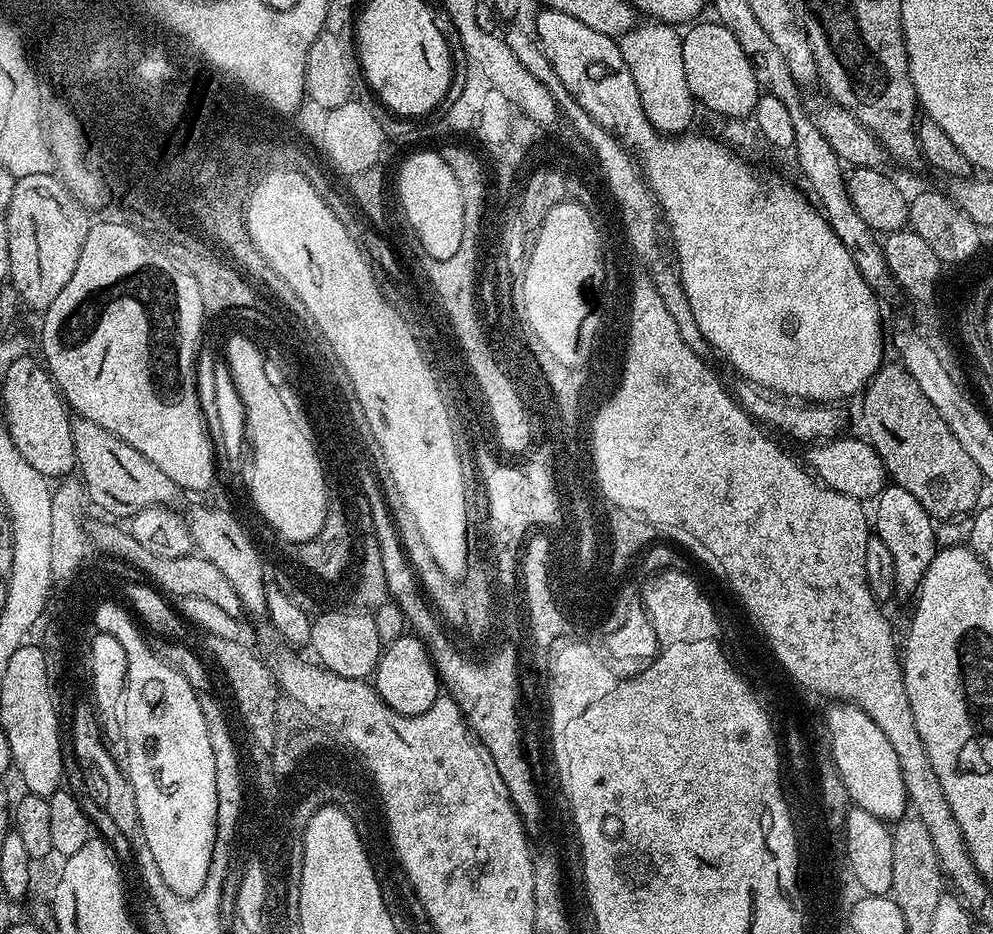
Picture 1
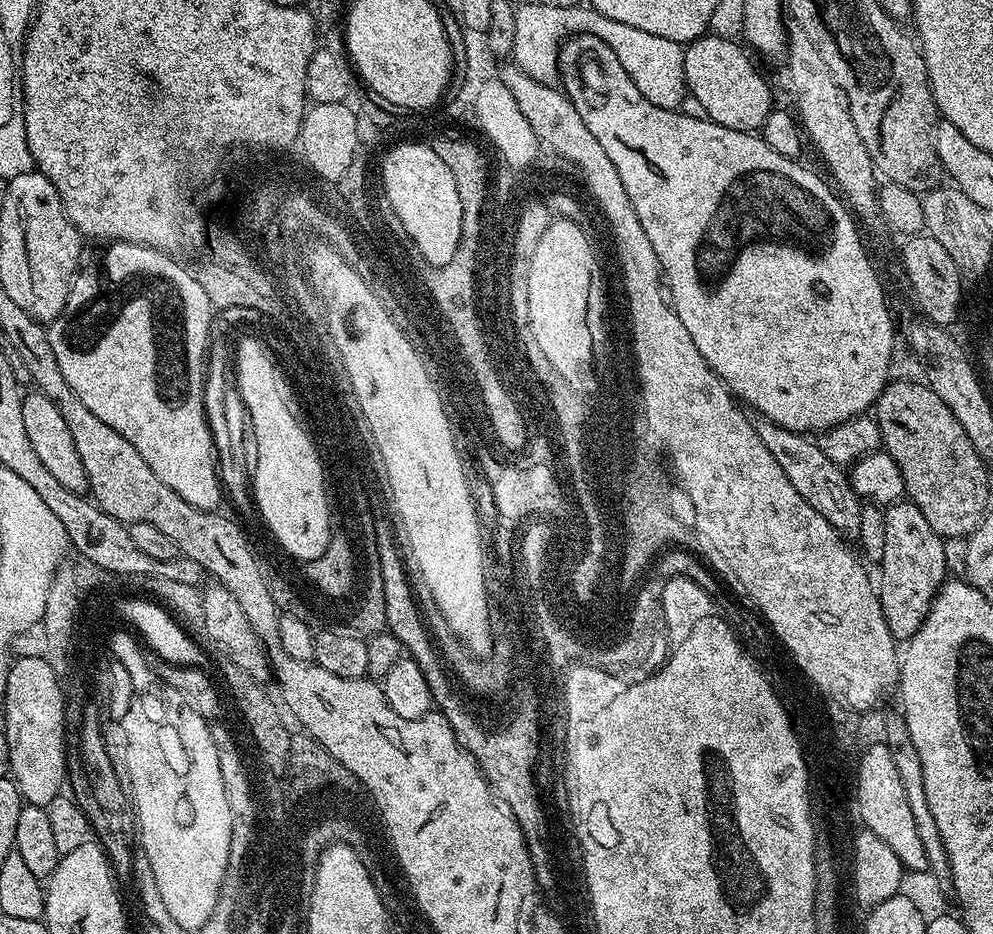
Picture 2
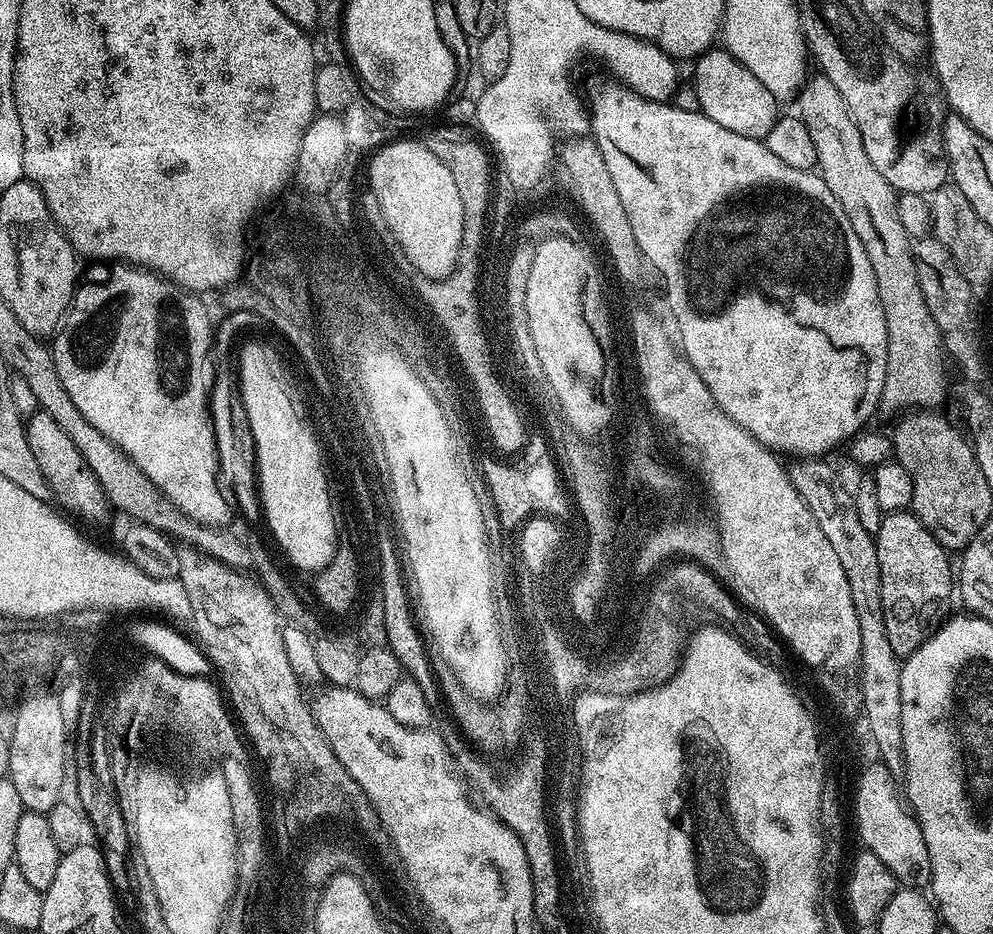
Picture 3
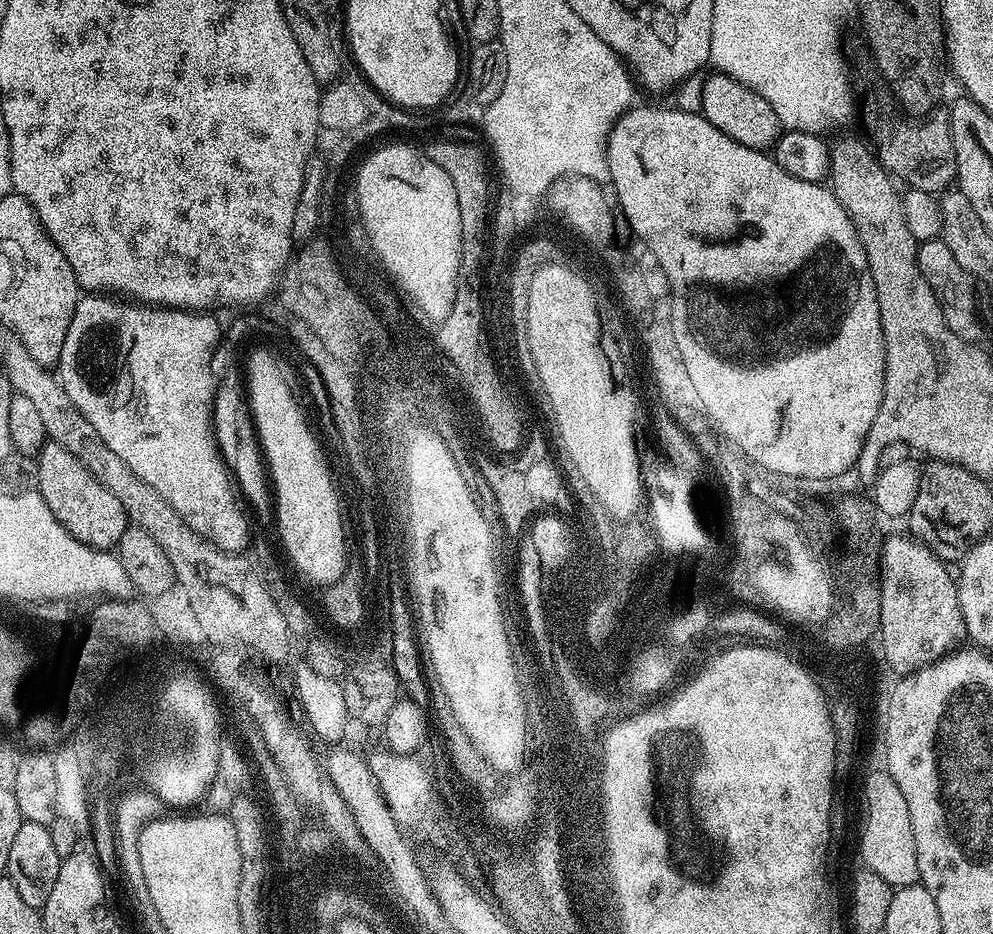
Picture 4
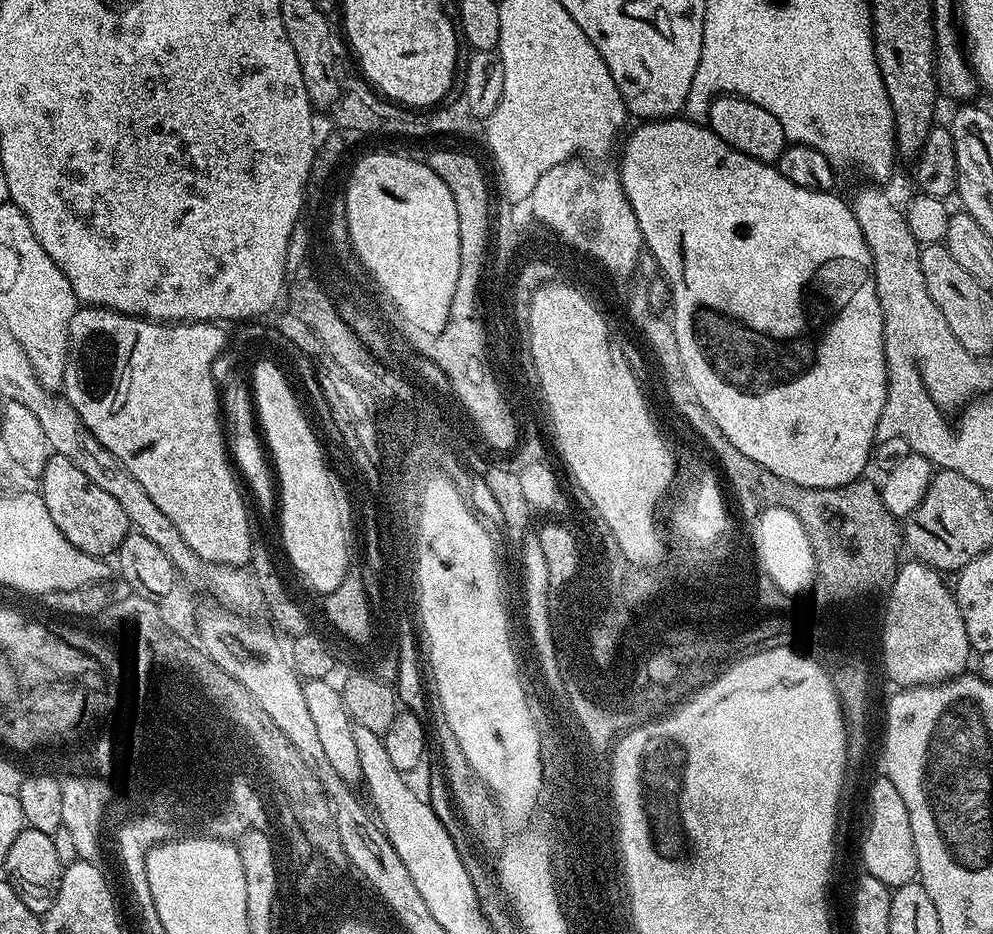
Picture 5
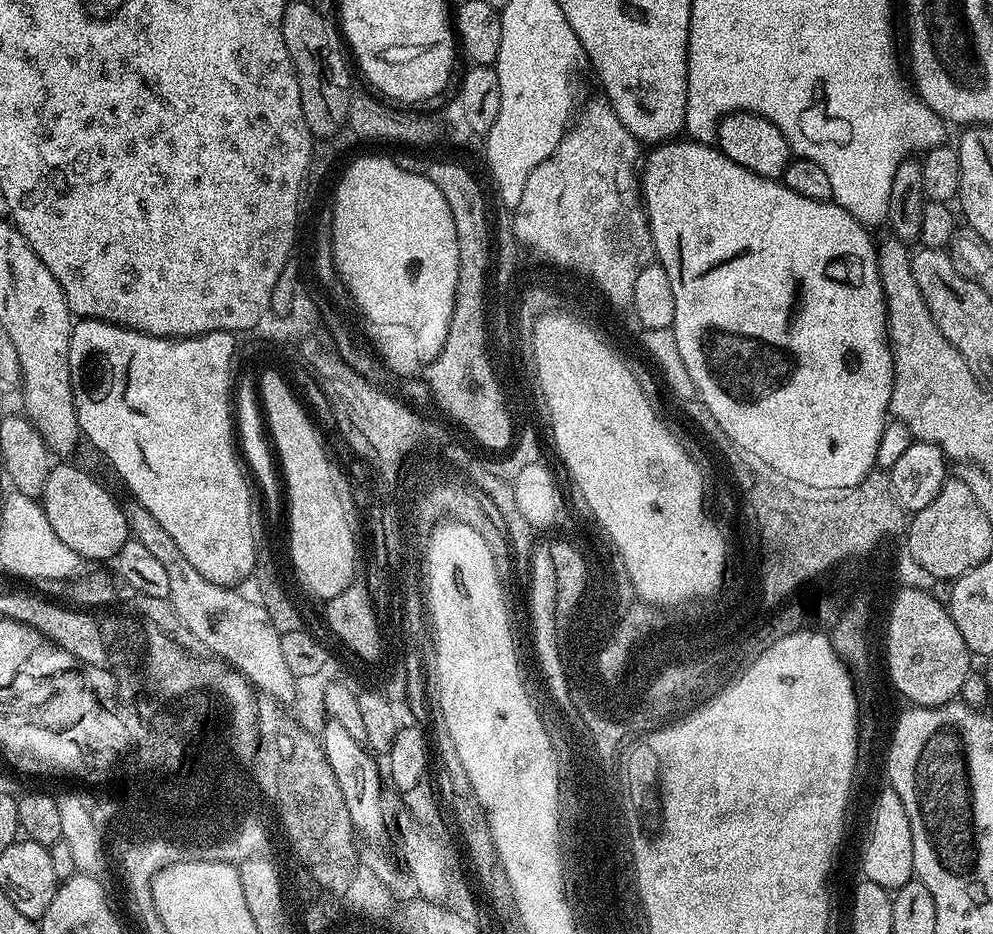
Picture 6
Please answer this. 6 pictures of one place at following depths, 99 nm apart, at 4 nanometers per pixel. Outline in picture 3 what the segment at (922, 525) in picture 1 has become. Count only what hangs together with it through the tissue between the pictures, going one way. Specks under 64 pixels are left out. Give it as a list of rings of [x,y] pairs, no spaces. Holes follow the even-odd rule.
[[[911,511],[885,513],[874,539],[881,570],[881,600],[886,634],[895,654],[899,658],[907,658],[947,619],[950,598],[954,596],[954,570],[950,568],[947,549],[941,547]]]

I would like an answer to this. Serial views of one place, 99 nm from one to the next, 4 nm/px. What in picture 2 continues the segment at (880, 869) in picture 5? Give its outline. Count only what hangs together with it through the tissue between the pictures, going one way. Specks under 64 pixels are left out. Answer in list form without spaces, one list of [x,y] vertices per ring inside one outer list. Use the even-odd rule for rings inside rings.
[[[884,742],[872,744],[865,752],[864,750],[865,748],[859,753],[858,763],[854,768],[855,815],[860,815],[860,820],[864,823],[861,825],[867,831],[878,834],[878,838],[882,838],[882,842],[886,842],[886,846],[894,850],[898,862],[902,862],[902,866],[909,873],[923,873],[928,867],[926,853],[922,848],[921,839],[918,838],[913,811],[908,805],[891,752]]]

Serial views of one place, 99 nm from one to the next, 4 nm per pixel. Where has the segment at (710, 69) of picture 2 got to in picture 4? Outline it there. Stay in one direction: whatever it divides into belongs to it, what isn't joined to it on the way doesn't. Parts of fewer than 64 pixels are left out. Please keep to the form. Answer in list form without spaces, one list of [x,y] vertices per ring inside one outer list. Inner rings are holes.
[[[712,74],[709,80],[703,81],[700,112],[714,126],[718,126],[722,134],[734,138],[734,142],[742,146],[761,150],[771,149],[782,131],[778,114],[774,114],[770,102],[766,102],[762,94],[723,74]]]

